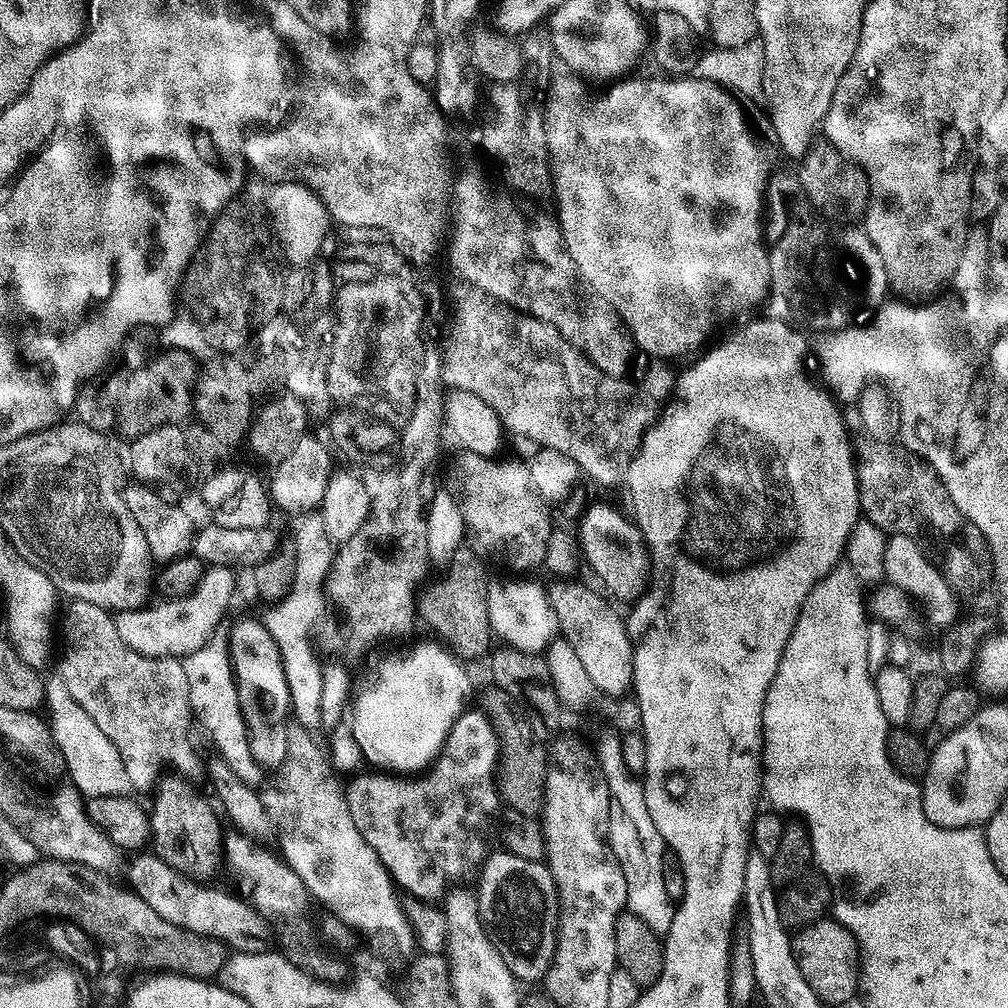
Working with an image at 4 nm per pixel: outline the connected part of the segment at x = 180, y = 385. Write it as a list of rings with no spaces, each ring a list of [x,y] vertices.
[[[169,348],[153,355],[147,364],[130,374],[126,390],[122,390],[120,402],[116,405],[115,427],[127,438],[135,438],[167,424],[179,425],[187,421],[189,415],[185,414],[184,408],[193,409],[194,379],[197,374],[197,361],[188,352]]]

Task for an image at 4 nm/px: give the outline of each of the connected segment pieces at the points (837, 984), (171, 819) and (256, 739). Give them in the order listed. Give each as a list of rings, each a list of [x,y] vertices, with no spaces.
[[[835,918],[816,920],[806,924],[791,937],[793,954],[795,954],[802,977],[814,990],[821,1005],[844,1004],[852,995],[857,995],[860,987],[860,947]]]
[[[161,783],[155,791],[156,801],[150,804],[152,821],[151,847],[156,847],[158,860],[166,862],[181,876],[201,882],[212,882],[226,852],[226,840],[220,837],[221,817],[192,788],[175,788]]]
[[[240,620],[228,632],[229,640],[232,644],[229,646],[229,654],[233,660],[233,666],[236,678],[240,682],[240,693],[238,693],[239,705],[244,716],[246,728],[249,732],[249,748],[251,756],[256,763],[265,771],[271,771],[278,766],[278,761],[284,754],[284,736],[280,726],[272,726],[278,722],[278,718],[284,712],[286,704],[286,693],[289,692],[287,682],[281,662],[279,646],[277,646],[269,627],[258,620]]]

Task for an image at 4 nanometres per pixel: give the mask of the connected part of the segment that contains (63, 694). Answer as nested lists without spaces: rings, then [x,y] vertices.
[[[59,682],[45,683],[44,695],[47,711],[50,710],[48,722],[51,736],[62,755],[65,771],[71,776],[71,783],[85,797],[106,794],[131,795],[134,789],[121,755],[114,748],[114,744],[106,738],[106,734],[95,725],[90,714],[74,701],[67,687]]]

